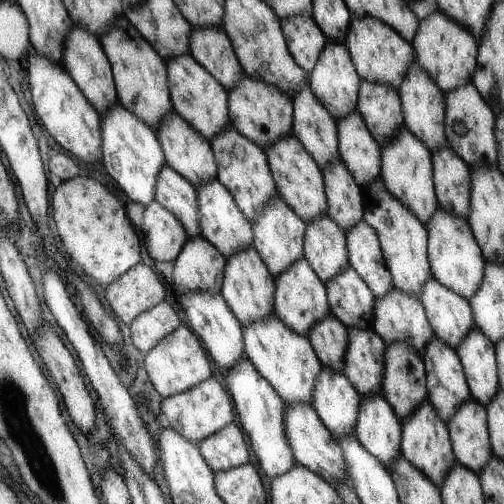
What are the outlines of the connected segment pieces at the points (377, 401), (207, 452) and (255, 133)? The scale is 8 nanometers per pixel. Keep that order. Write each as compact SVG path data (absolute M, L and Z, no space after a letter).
M382 394L361 398L354 435L387 469L402 454L402 430L395 409Z
M238 422L227 424L214 435L201 440L198 445L199 451L215 473L239 467L246 464L250 458L248 444Z
M243 76L239 84L228 91L230 116L234 128L242 133L254 144L272 147L280 139L293 133L294 128L294 100L278 87L263 80L256 80Z

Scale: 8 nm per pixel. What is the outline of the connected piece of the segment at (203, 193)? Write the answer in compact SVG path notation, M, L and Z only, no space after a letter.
M218 177L211 180L208 185L198 187L196 190L199 197L199 225L202 236L206 240L211 241L227 259L241 249L254 246L254 225L244 216L239 205L235 203L235 197L219 181Z

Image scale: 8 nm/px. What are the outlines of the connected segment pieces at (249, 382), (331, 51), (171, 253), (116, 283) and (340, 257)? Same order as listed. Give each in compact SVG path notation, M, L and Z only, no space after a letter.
M244 358L224 375L232 393L232 400L235 400L236 403L238 422L243 424L244 430L251 437L256 462L260 463L261 470L271 480L286 475L298 462L289 443L288 432L285 429L287 406L283 397L276 392L275 388L272 388L272 385L248 358Z
M328 41L315 70L308 76L310 88L336 120L358 111L362 78L346 44Z
M159 201L146 206L139 227L144 232L147 258L153 263L174 262L189 239L179 217Z
M140 261L106 286L104 299L108 299L118 320L130 325L141 312L163 301L164 292L158 274Z
M327 212L320 219L308 223L307 228L304 242L305 257L320 280L328 283L350 264L346 232Z

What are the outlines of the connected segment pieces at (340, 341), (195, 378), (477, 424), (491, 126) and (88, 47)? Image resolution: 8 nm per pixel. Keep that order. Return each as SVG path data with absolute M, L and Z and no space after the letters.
M330 312L311 329L308 338L319 359L323 361L323 366L343 374L349 346L347 325Z
M184 324L160 340L145 354L144 371L147 371L150 382L164 399L180 391L186 391L194 387L196 383L203 382L210 376L210 368L212 366L206 356L206 350L198 342L198 338L190 332L190 327L186 328Z
M471 398L446 425L450 429L459 464L479 476L494 454L487 423L487 408Z
M471 82L445 94L445 132L449 145L463 157L472 169L497 164L496 114L483 99L482 93Z
M73 24L73 30L69 33L68 40L65 41L62 61L62 65L71 73L76 84L82 89L84 96L91 101L100 116L117 104L119 93L117 92L111 61L96 35Z

